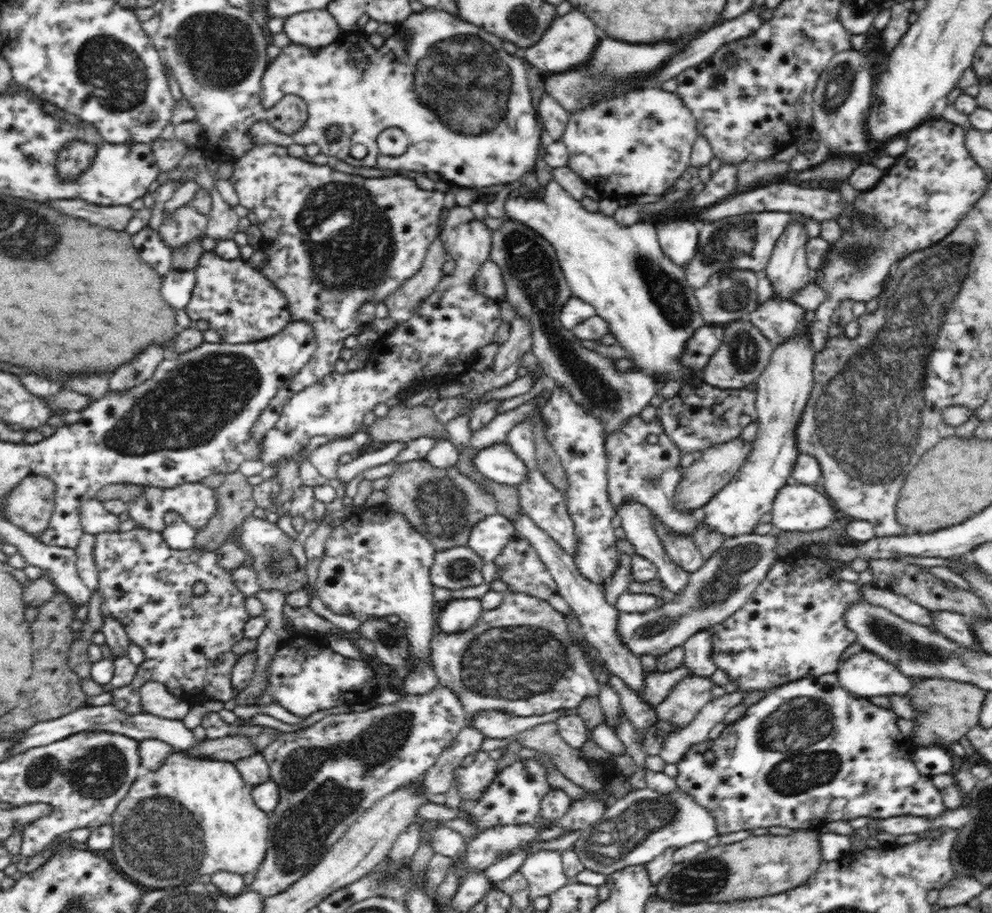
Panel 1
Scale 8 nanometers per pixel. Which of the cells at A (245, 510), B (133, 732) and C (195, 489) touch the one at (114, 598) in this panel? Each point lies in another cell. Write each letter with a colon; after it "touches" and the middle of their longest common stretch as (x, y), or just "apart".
A: touches (202, 550)
B: touches (124, 711)
C: touches (148, 529)

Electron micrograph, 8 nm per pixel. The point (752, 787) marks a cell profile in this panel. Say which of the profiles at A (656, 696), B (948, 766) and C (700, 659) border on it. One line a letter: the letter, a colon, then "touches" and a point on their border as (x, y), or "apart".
A: apart
B: touches (916, 767)
C: apart

